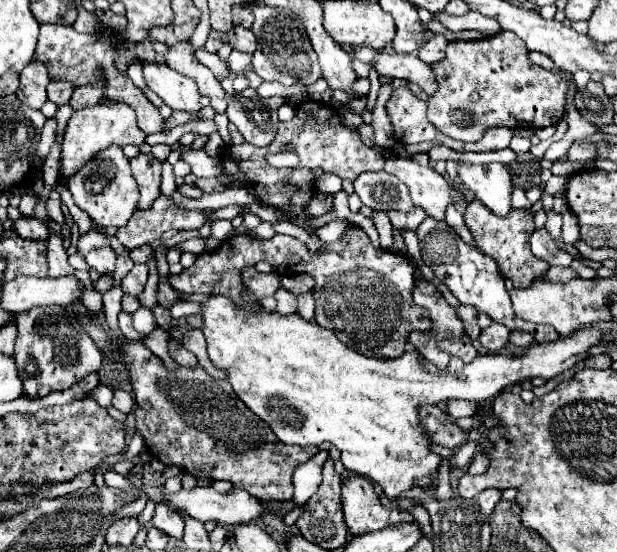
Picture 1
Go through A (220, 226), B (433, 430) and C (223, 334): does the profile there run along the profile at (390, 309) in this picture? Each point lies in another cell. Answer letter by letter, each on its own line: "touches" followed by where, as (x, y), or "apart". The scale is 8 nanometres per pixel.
A: touches (229, 237)
B: apart
C: touches (352, 347)

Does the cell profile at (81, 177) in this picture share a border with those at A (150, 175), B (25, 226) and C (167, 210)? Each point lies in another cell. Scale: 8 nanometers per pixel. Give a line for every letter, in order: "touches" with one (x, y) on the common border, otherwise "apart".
A: touches (136, 182)
B: apart
C: touches (129, 219)

